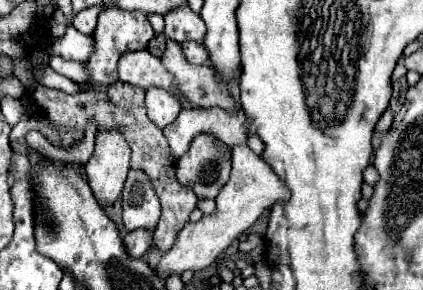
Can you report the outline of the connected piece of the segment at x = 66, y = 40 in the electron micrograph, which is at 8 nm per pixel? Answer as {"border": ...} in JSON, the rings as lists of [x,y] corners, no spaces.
{"border":[[[68,26],[62,38],[52,38],[48,52],[58,54],[66,60],[80,60],[86,62],[94,52],[94,40],[88,34],[78,32],[74,26]]]}

